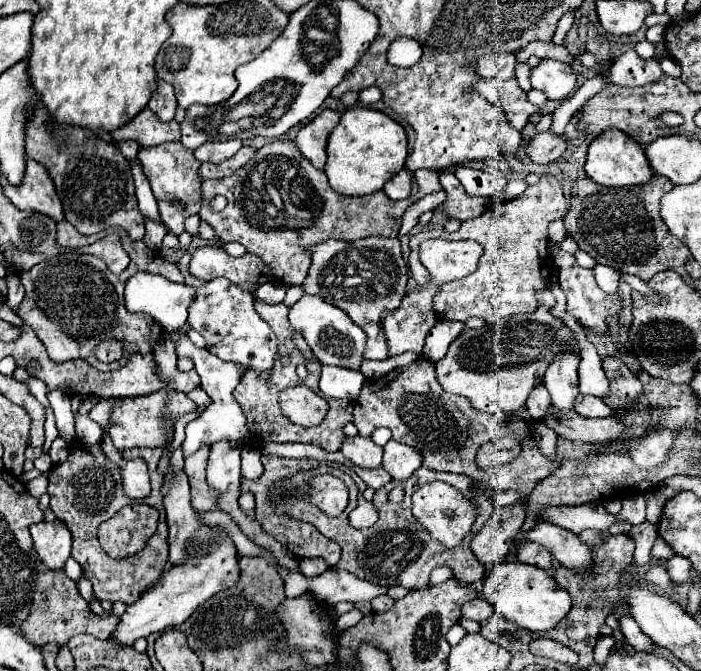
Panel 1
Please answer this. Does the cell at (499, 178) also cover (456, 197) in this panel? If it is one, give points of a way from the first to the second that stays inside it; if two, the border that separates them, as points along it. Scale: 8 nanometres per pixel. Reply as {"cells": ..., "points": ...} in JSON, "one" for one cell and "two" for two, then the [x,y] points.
{"cells":"two","points":[[455,174],[455,177],[457,177],[457,179],[461,182],[461,185],[463,185],[465,191],[469,195],[475,197],[484,197],[490,200]]}

